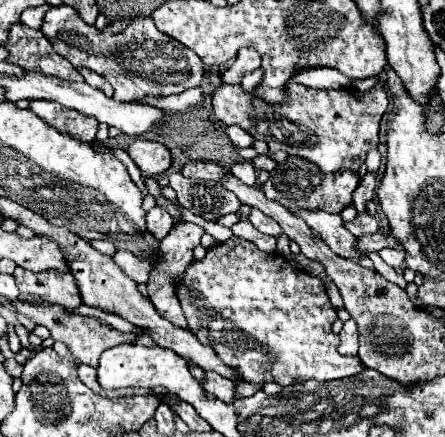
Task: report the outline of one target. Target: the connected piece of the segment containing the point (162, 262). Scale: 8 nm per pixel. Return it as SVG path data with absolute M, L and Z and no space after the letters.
M183 222L183 224L175 224L175 228L161 240L161 248L159 248L159 256L155 260L155 268L151 272L151 278L147 282L147 296L153 302L153 306L157 308L157 312L167 318L169 322L187 328L187 320L183 316L179 298L177 298L177 286L183 280L185 268L193 262L193 248L199 244L201 236L203 236L203 228L191 224L191 222Z

